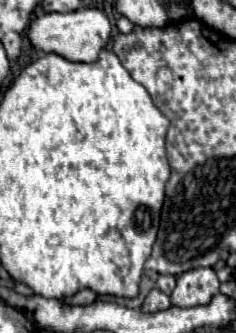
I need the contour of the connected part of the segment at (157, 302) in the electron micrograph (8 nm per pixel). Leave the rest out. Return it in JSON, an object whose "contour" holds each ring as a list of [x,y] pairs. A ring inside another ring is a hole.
{"contour":[[[151,289],[149,295],[147,295],[145,301],[143,301],[141,311],[145,311],[145,313],[155,313],[155,311],[169,309],[169,307],[171,307],[171,299],[169,299],[163,291],[159,291],[159,289]]]}

